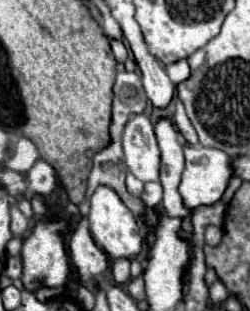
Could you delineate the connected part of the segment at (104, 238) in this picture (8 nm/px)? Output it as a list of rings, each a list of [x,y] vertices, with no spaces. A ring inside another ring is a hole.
[[[99,185],[95,189],[95,193],[91,195],[89,199],[91,203],[91,209],[89,209],[89,227],[91,227],[91,233],[95,237],[95,241],[101,245],[101,249],[111,257],[111,259],[119,259],[119,257],[135,257],[141,247],[143,247],[143,237],[139,233],[139,227],[137,227],[137,221],[133,217],[133,213],[123,205],[121,197],[111,189],[111,187],[105,187],[105,185]]]

